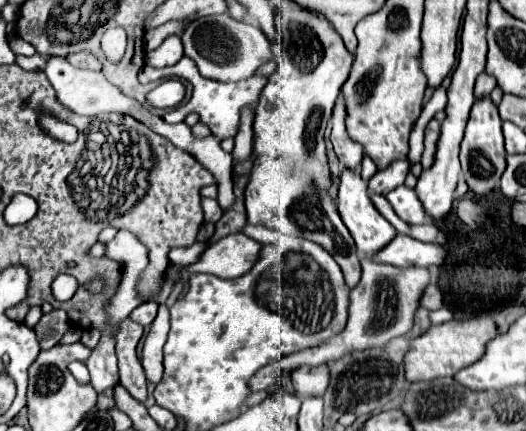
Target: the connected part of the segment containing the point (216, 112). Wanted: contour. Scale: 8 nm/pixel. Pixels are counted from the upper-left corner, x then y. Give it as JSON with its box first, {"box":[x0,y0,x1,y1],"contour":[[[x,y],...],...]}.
{"box":[138,57,266,139],"contour":[[[182,57],[176,65],[170,65],[170,67],[162,67],[162,69],[156,69],[156,67],[150,67],[150,65],[144,65],[138,73],[138,79],[140,83],[150,83],[150,81],[156,81],[156,79],[164,79],[164,77],[182,77],[186,81],[192,83],[194,91],[192,91],[192,99],[176,109],[176,111],[168,111],[162,119],[166,123],[178,123],[182,121],[188,113],[196,111],[200,115],[200,121],[204,121],[214,135],[218,135],[220,139],[226,139],[226,137],[234,137],[236,131],[238,131],[238,123],[240,123],[240,109],[244,105],[250,105],[250,103],[256,103],[258,97],[260,97],[260,91],[264,89],[266,85],[266,77],[258,77],[254,75],[252,79],[244,79],[240,83],[216,83],[212,79],[204,79],[198,71],[196,71],[196,63],[192,63],[192,59],[186,59]]]}

